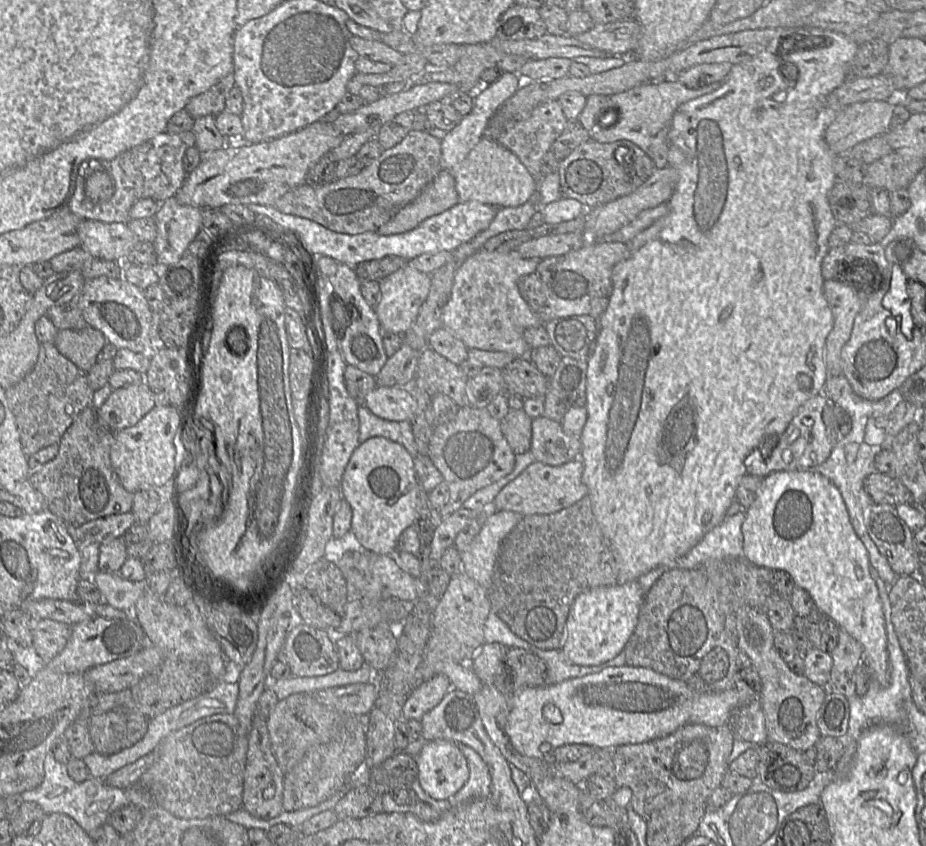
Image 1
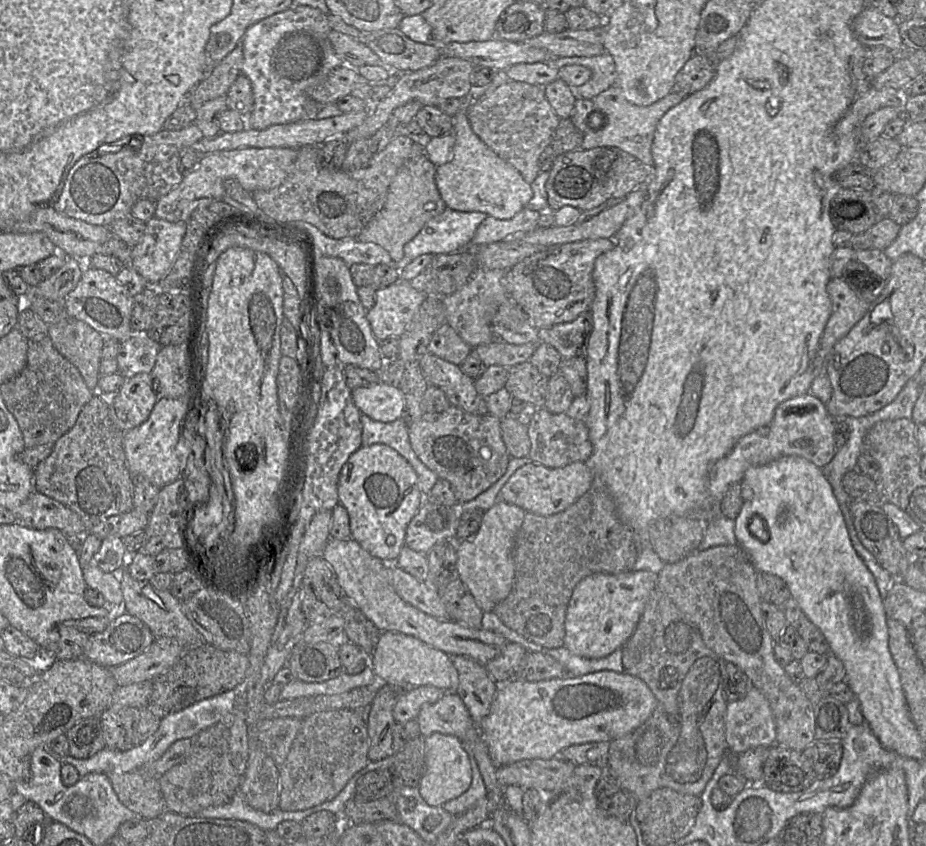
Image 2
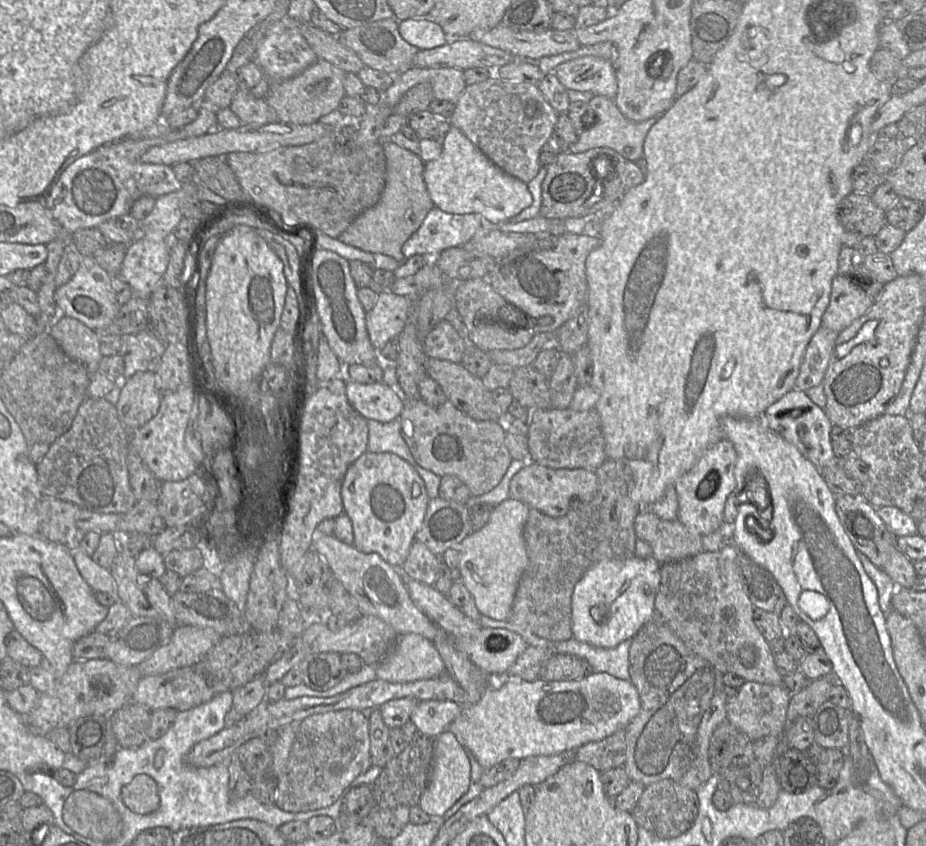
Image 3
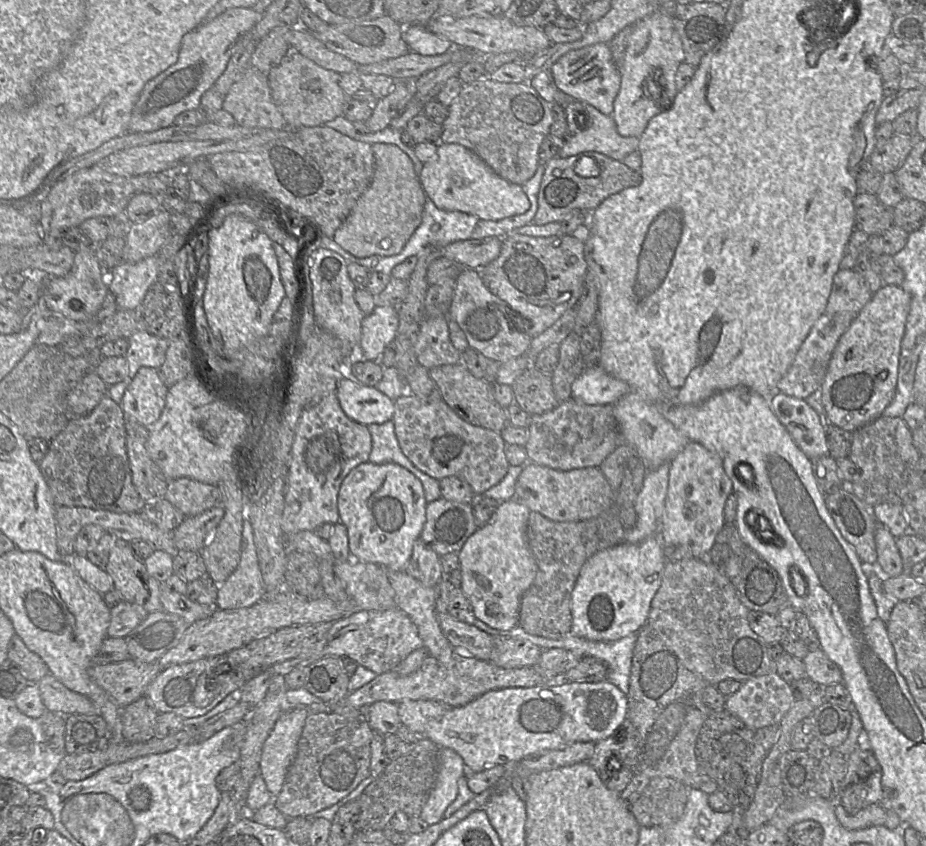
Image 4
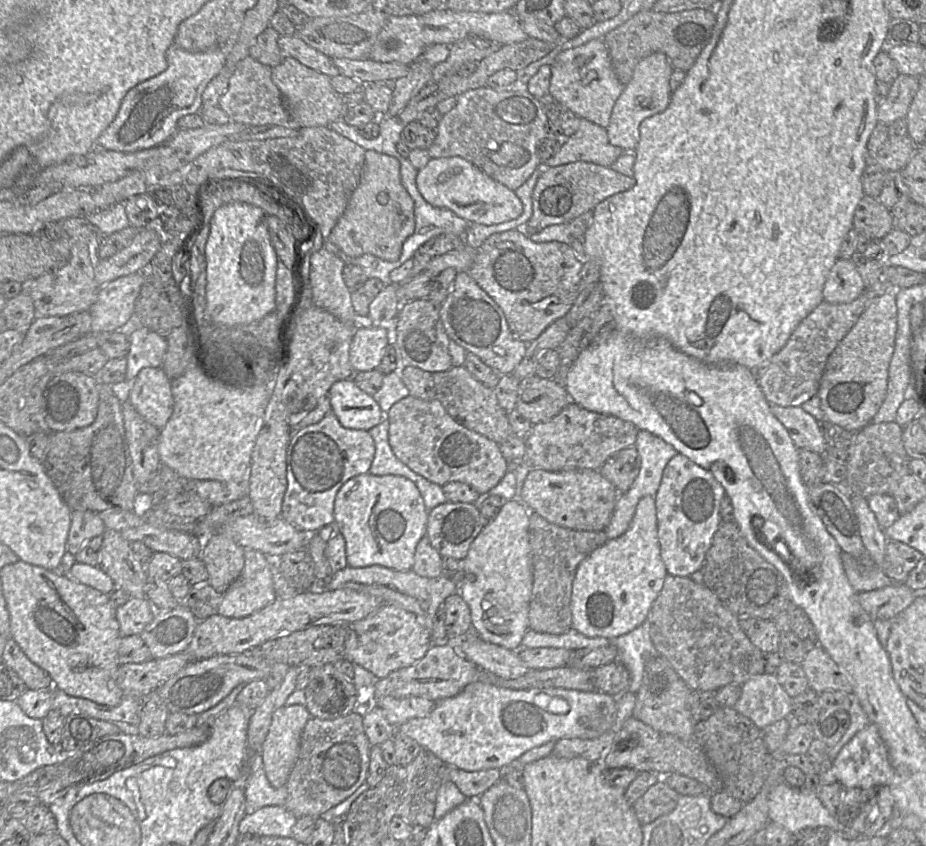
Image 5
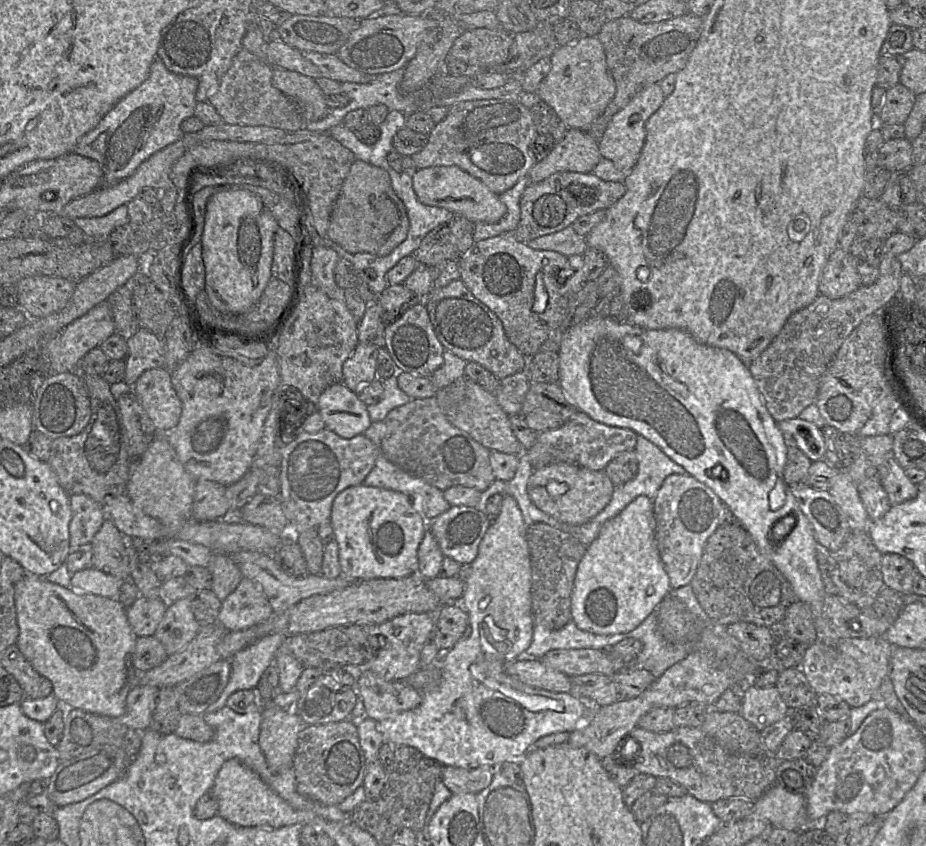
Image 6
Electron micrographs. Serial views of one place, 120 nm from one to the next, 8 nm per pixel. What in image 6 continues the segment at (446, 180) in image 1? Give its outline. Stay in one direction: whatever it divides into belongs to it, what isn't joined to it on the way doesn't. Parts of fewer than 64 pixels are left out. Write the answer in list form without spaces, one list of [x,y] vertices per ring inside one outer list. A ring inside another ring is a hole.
[[[355,160],[331,212],[327,238],[350,253],[389,255],[407,237],[409,219],[386,170]]]

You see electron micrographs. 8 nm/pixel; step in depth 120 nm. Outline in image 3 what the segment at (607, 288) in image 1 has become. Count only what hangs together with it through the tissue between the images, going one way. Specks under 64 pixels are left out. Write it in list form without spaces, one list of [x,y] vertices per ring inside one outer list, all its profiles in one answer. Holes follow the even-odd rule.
[[[551,234],[544,239],[527,243],[497,260],[487,280],[508,304],[527,316],[517,316],[515,325],[528,327],[533,334],[555,333],[573,316],[578,307],[587,302],[586,259],[599,244],[598,236]]]

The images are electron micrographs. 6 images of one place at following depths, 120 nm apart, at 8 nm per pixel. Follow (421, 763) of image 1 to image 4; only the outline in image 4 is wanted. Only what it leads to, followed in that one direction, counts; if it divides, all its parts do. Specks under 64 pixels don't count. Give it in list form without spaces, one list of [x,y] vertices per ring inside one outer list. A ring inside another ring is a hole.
[[[439,748],[439,772],[420,817],[428,825],[438,823],[444,818],[448,806],[458,794],[458,780],[465,777],[467,768],[462,757],[450,748]]]

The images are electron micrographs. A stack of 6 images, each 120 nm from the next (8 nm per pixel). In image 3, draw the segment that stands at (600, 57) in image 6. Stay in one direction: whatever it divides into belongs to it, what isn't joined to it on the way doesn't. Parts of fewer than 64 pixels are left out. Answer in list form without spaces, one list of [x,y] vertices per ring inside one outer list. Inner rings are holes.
[[[583,56],[559,64],[554,74],[566,88],[614,99],[618,86],[614,61]]]

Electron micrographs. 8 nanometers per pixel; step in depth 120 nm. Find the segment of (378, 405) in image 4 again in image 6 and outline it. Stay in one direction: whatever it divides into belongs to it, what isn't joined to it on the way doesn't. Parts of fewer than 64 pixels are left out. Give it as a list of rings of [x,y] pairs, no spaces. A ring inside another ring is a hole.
[[[335,383],[321,393],[317,411],[325,428],[345,439],[363,434],[372,423],[367,405],[343,383]]]

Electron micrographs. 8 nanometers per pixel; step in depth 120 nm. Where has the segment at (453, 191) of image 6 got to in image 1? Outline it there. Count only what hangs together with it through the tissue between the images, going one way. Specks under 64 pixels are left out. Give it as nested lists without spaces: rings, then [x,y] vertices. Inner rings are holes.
[[[484,136],[466,158],[449,172],[455,179],[459,202],[478,201],[495,208],[518,207],[533,200],[537,191],[537,181],[517,156]]]

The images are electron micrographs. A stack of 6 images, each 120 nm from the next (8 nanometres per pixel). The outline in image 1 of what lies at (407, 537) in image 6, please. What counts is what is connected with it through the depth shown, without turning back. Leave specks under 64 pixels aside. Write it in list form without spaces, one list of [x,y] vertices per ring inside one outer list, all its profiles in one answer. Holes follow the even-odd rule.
[[[372,437],[360,443],[344,470],[340,490],[351,507],[350,531],[360,548],[379,555],[395,553],[401,533],[416,522],[418,479],[405,447],[385,437]]]

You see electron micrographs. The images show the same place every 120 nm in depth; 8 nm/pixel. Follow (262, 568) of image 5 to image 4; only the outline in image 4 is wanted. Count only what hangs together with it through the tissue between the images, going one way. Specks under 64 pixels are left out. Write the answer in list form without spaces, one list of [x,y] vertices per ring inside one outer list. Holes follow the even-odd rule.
[[[246,521],[242,533],[240,562],[227,580],[219,585],[216,605],[221,610],[247,608],[263,599],[265,595],[254,532]]]

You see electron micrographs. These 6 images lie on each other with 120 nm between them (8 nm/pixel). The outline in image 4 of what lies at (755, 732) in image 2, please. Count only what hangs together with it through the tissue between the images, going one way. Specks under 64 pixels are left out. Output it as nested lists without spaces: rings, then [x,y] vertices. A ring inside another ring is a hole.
[[[772,672],[743,682],[738,691],[727,696],[725,709],[742,720],[748,728],[757,731],[763,727],[779,725],[794,701],[790,684]]]

